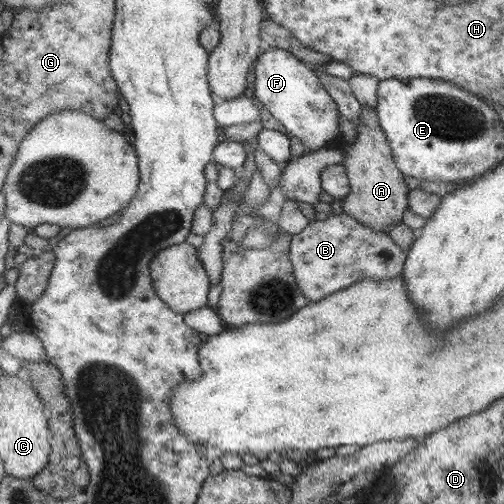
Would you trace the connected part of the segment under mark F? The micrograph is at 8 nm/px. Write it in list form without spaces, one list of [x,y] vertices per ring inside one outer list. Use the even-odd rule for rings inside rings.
[[[269,48],[259,55],[254,68],[254,96],[273,114],[274,118],[286,127],[287,132],[296,136],[306,150],[317,151],[334,147],[339,141],[344,144],[343,136],[338,130],[337,104],[331,99],[312,67],[306,66],[292,53],[280,48]]]

